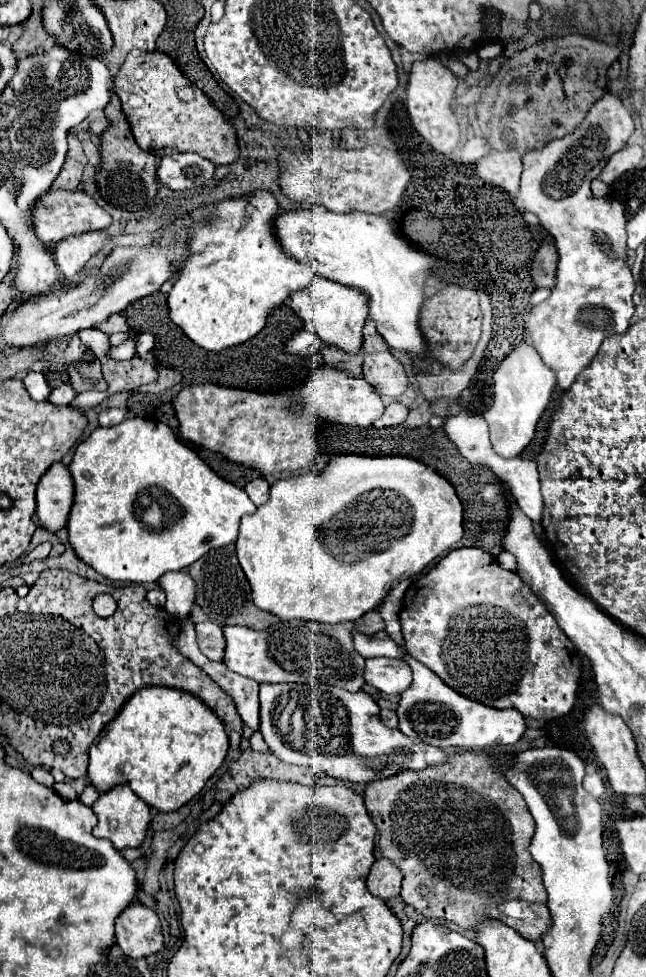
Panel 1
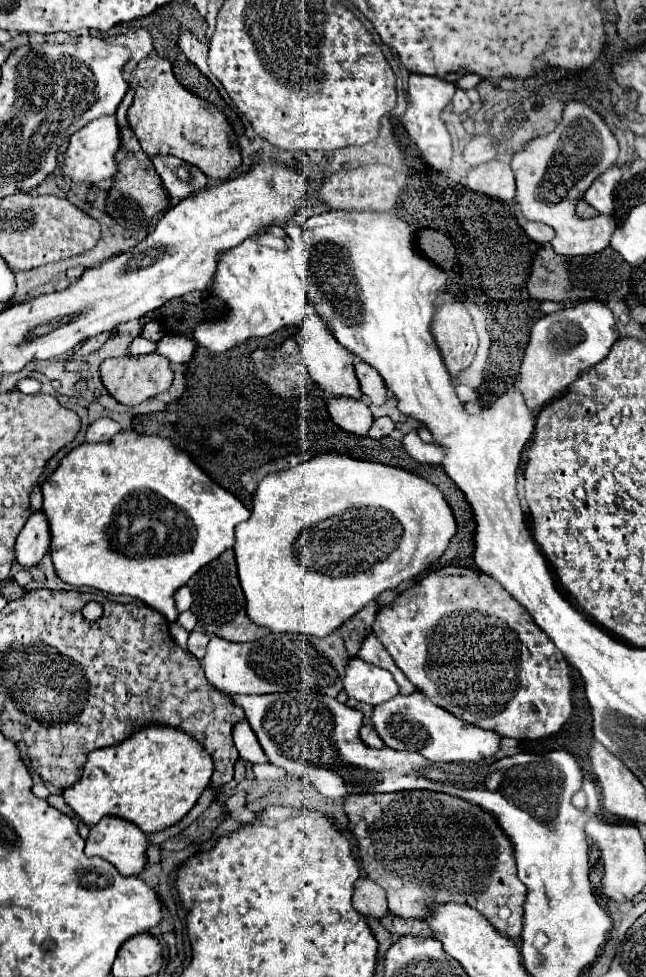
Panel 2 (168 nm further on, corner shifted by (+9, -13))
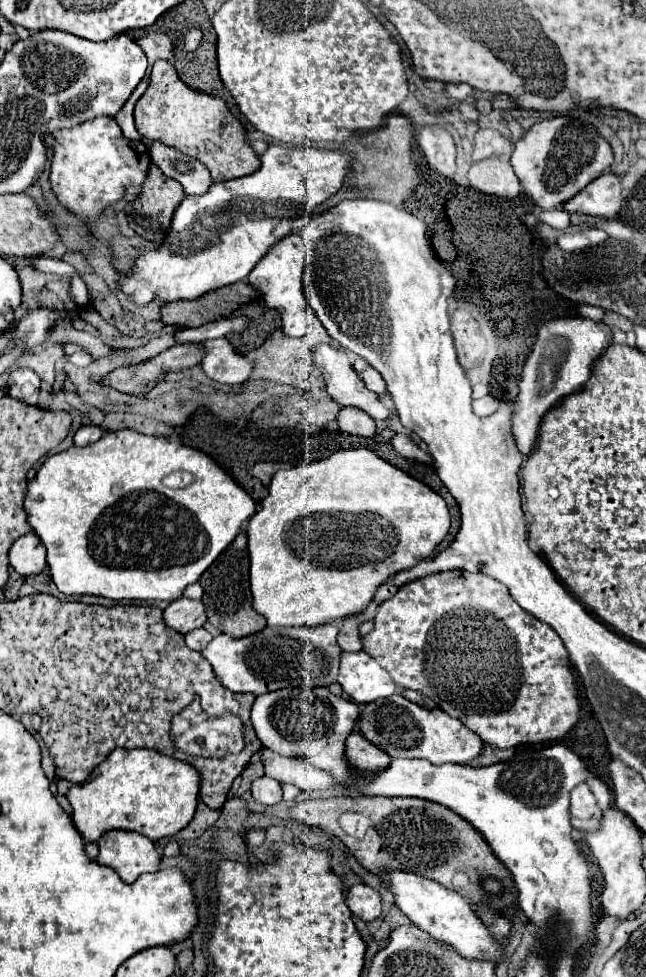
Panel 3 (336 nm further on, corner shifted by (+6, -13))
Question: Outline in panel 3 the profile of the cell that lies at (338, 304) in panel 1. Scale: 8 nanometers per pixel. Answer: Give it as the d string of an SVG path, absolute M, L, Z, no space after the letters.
M320 344L314 348L314 362L322 370L326 392L340 406L354 406L370 414L374 420L386 420L390 410L380 402L380 398L366 390L364 382L354 372L348 354L330 344Z

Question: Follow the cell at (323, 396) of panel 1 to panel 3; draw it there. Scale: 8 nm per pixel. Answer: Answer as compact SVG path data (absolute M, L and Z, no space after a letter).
M342 408L338 414L338 426L342 432L362 438L374 438L376 436L376 422L358 408Z

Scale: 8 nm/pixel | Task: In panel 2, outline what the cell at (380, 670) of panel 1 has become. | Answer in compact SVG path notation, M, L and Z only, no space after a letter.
M361 658L349 660L343 686L349 698L355 698L371 706L383 704L399 694L399 686L387 670L363 662Z

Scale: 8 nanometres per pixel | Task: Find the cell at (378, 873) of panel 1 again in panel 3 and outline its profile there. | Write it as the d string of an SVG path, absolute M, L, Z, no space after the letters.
M356 884L346 894L346 906L354 916L364 922L372 922L382 914L380 894L368 884Z

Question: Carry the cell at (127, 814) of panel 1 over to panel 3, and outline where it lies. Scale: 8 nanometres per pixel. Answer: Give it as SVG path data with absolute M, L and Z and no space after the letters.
M106 832L98 848L98 864L110 866L128 884L136 882L146 872L156 872L160 866L160 854L154 842L136 832Z

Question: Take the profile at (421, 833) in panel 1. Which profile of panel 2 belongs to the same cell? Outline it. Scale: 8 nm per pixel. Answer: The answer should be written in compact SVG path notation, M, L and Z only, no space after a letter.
M403 790L399 794L349 794L349 798L345 800L345 810L347 816L351 820L351 828L355 828L357 824L365 822L367 826L367 834L363 836L363 842L359 842L359 854L361 854L361 866L365 870L365 874L369 878L373 878L373 882L379 882L379 886L387 892L387 900L389 900L389 910L391 914L399 916L399 918L429 918L431 916L431 904L447 904L447 902L459 902L465 906L475 908L477 912L481 912L503 936L517 940L521 936L521 928L523 928L523 902L527 898L527 888L523 886L523 882L517 876L515 870L515 852L511 850L511 840L507 838L507 834L503 834L503 830L499 830L499 822L495 822L491 818L491 814L485 814L485 810L481 806L475 806L471 802L463 802L461 798L443 794L443 792L433 792L433 790Z

